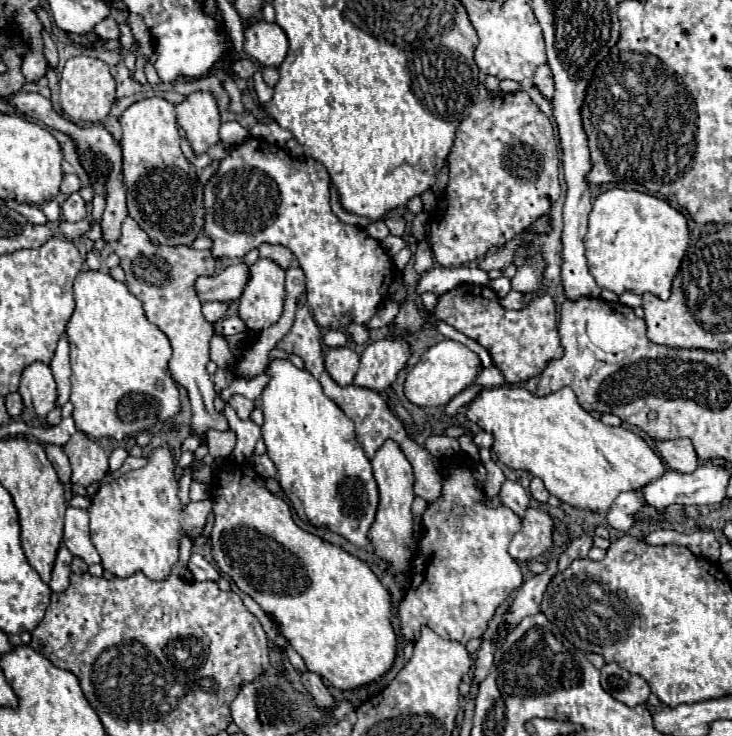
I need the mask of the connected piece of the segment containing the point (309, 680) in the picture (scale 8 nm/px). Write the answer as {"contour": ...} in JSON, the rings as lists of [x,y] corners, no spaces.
{"contour":[[[299,671],[301,683],[303,687],[313,695],[313,699],[317,701],[317,705],[321,705],[323,709],[333,709],[335,707],[335,699],[331,697],[331,693],[327,691],[327,687],[323,685],[321,677],[317,673],[311,671]]]}

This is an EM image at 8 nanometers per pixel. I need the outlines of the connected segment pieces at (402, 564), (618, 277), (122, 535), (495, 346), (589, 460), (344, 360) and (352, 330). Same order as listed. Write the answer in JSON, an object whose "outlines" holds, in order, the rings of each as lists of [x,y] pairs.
{"outlines":[[[[389,441],[385,443],[377,455],[371,459],[373,463],[373,475],[379,485],[379,507],[375,515],[375,523],[369,529],[369,541],[373,547],[373,553],[387,563],[389,575],[401,575],[405,569],[409,569],[411,557],[413,557],[413,543],[415,543],[415,529],[413,529],[413,469],[397,443]]],[[[609,189],[593,201],[589,231],[585,235],[585,257],[597,285],[617,295],[653,293],[667,301],[675,273],[689,247],[687,217],[663,199],[639,191]]],[[[157,447],[147,455],[147,465],[135,471],[123,473],[119,479],[107,479],[91,499],[91,541],[101,555],[101,565],[105,571],[111,571],[117,577],[129,577],[135,571],[143,571],[149,579],[167,579],[171,569],[179,559],[179,539],[187,533],[191,539],[201,535],[207,515],[211,513],[211,501],[189,503],[187,513],[181,511],[177,499],[177,479],[173,475],[171,451]]],[[[459,285],[437,297],[433,315],[483,345],[491,353],[493,365],[503,371],[509,383],[525,383],[527,379],[537,377],[549,361],[563,357],[563,345],[557,331],[555,301],[551,295],[539,295],[519,311],[509,311],[501,307],[499,301],[499,295],[491,287]]],[[[525,387],[481,389],[467,405],[467,419],[493,435],[493,453],[501,463],[511,469],[521,469],[531,473],[533,477],[539,477],[551,495],[579,509],[607,513],[613,505],[613,499],[621,491],[641,489],[645,483],[661,477],[665,471],[663,461],[643,437],[623,427],[611,427],[601,423],[599,419],[593,419],[587,411],[581,409],[575,393],[569,387],[563,387],[545,397],[539,397]]],[[[349,347],[329,349],[325,355],[325,367],[337,385],[351,385],[359,367],[359,355]]],[[[351,321],[351,323],[347,325],[347,333],[349,333],[349,337],[351,337],[357,345],[363,345],[363,343],[369,341],[369,327],[367,327],[367,325],[359,325],[359,323]]]]}

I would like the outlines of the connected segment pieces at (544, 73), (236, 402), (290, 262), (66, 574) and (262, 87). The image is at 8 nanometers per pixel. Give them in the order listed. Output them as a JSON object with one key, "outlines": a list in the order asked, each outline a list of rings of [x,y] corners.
{"outlines":[[[[547,63],[541,65],[541,67],[537,67],[537,71],[535,71],[535,87],[537,87],[547,99],[553,97],[555,85],[553,85],[553,75],[551,75],[551,69],[549,69]]],[[[235,395],[231,401],[231,407],[237,411],[237,415],[239,415],[239,419],[251,419],[251,413],[253,413],[253,409],[257,407],[257,403],[255,401],[251,401],[251,399],[247,399],[247,397],[243,397],[243,395]]],[[[261,245],[259,247],[259,257],[269,257],[271,261],[275,261],[281,269],[289,269],[289,267],[299,267],[297,257],[283,245]]],[[[65,545],[59,547],[57,559],[55,559],[55,567],[53,567],[53,575],[49,581],[49,587],[57,593],[57,591],[65,591],[69,587],[69,577],[71,577],[71,559],[73,555],[69,553],[69,549]]],[[[251,59],[251,61],[257,65],[257,71],[255,71],[255,75],[253,75],[255,91],[257,91],[257,99],[259,99],[259,103],[267,103],[267,101],[273,97],[273,89],[265,85],[265,81],[263,81],[263,77],[261,77],[261,67],[259,67],[259,63],[257,63],[255,59]]]]}

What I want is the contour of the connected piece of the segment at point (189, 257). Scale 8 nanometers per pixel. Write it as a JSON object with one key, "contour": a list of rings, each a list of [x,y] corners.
{"contour":[[[123,233],[123,237],[129,235],[131,239],[119,239],[121,247],[135,247],[135,249],[115,249],[115,253],[121,259],[121,267],[127,275],[127,287],[129,291],[143,303],[145,317],[159,327],[173,349],[173,355],[169,359],[169,373],[175,383],[183,385],[189,393],[193,417],[191,417],[191,429],[195,431],[207,431],[207,429],[229,429],[227,419],[223,413],[217,413],[213,407],[213,399],[217,397],[213,381],[209,373],[205,371],[205,365],[209,361],[209,339],[215,333],[213,325],[207,323],[201,315],[201,301],[197,299],[197,293],[193,291],[193,283],[197,275],[213,275],[217,261],[211,255],[211,251],[197,251],[193,247],[177,247],[177,251],[169,251],[169,247],[153,247],[149,243],[147,235],[143,233]]]}

